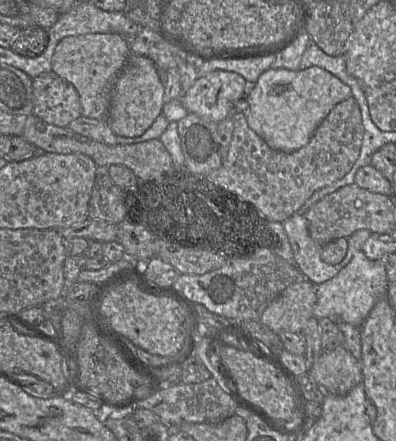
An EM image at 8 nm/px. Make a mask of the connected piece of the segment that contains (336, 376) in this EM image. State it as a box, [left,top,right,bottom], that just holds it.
[307,346,363,396]

